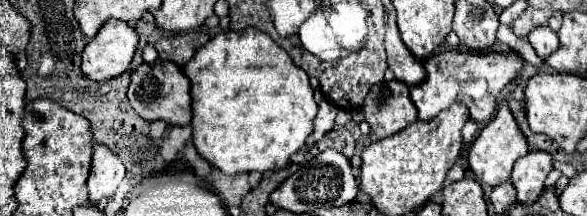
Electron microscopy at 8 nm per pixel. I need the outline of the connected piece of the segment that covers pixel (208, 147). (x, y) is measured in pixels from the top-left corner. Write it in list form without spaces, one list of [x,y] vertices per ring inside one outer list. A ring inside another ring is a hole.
[[[256,28],[220,32],[196,50],[184,72],[190,78],[194,146],[202,158],[224,174],[282,170],[290,164],[290,156],[306,146],[306,138],[312,134],[312,118],[318,112],[318,104],[312,98],[314,90],[308,74],[266,32]]]

